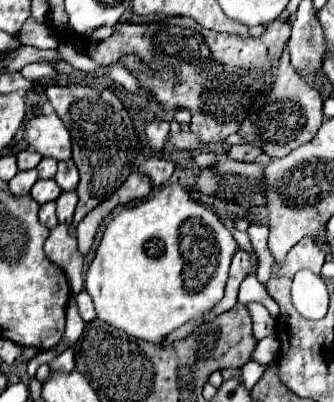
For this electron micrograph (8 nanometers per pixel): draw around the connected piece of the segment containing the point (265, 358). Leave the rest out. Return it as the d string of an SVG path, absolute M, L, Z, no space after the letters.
M265 337L257 343L255 353L251 355L251 361L261 363L261 365L269 365L277 359L279 355L279 341L275 337Z

